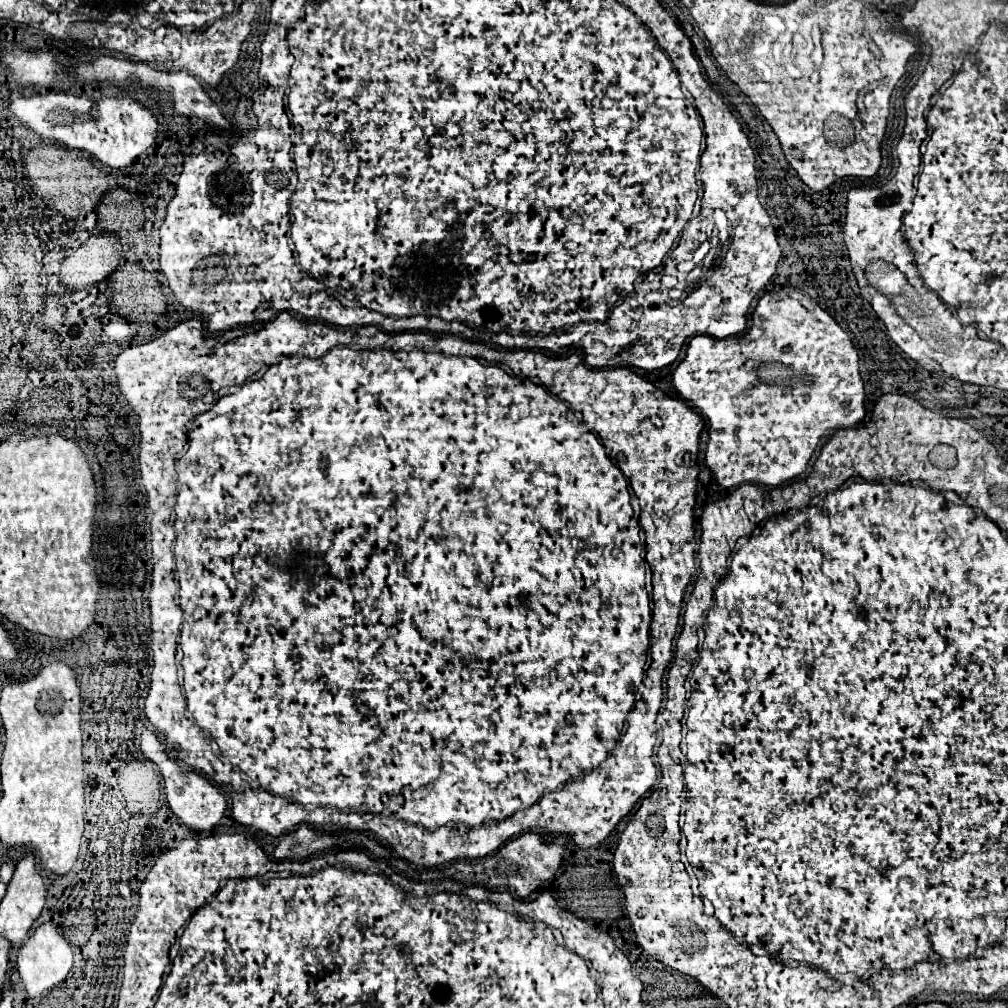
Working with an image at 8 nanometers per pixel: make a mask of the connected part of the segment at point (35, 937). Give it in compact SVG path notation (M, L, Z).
M46 922L46 924L40 924L36 932L18 948L16 964L28 996L44 996L44 992L50 992L54 986L66 980L72 968L72 948L58 934L56 926L52 922Z

